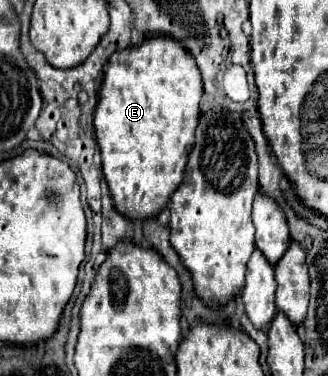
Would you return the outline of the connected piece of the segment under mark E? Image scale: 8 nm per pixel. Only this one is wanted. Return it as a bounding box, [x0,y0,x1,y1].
[95,37,203,219]

